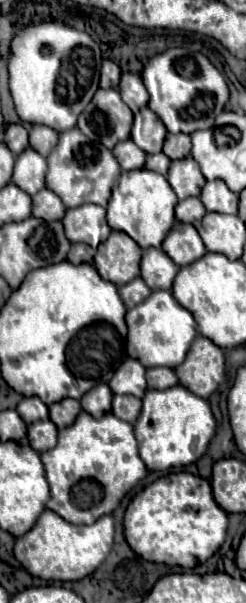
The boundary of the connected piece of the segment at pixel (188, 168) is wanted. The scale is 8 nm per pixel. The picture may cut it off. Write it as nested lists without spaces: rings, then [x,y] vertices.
[[[184,157],[180,161],[172,161],[168,183],[172,185],[178,199],[186,199],[192,195],[200,195],[206,179],[200,173],[200,167],[196,165],[196,161],[192,157]]]

